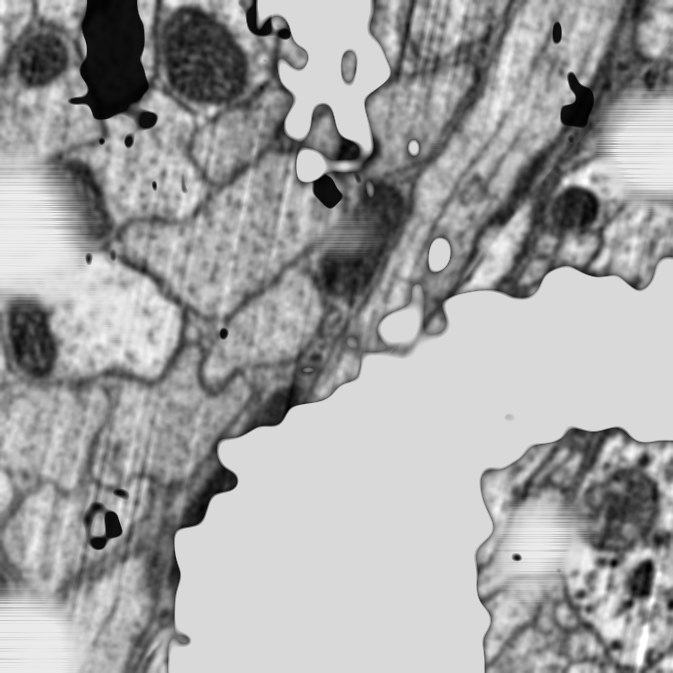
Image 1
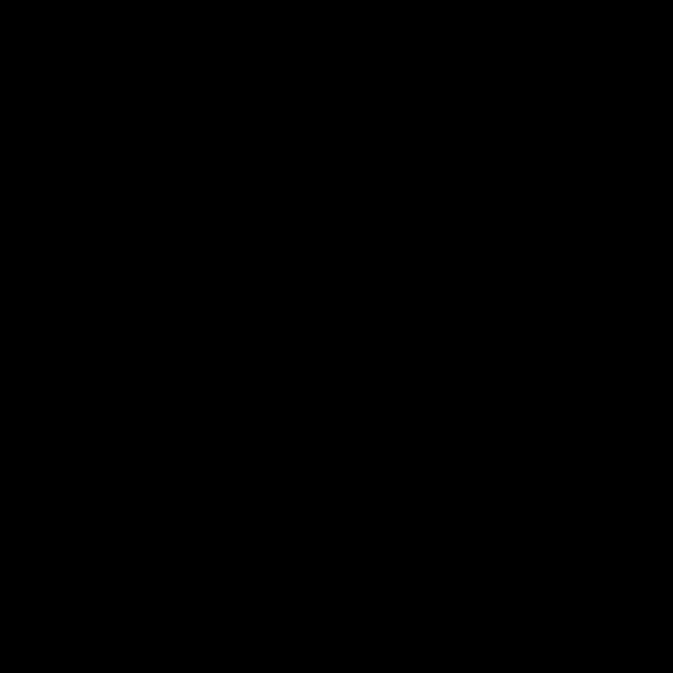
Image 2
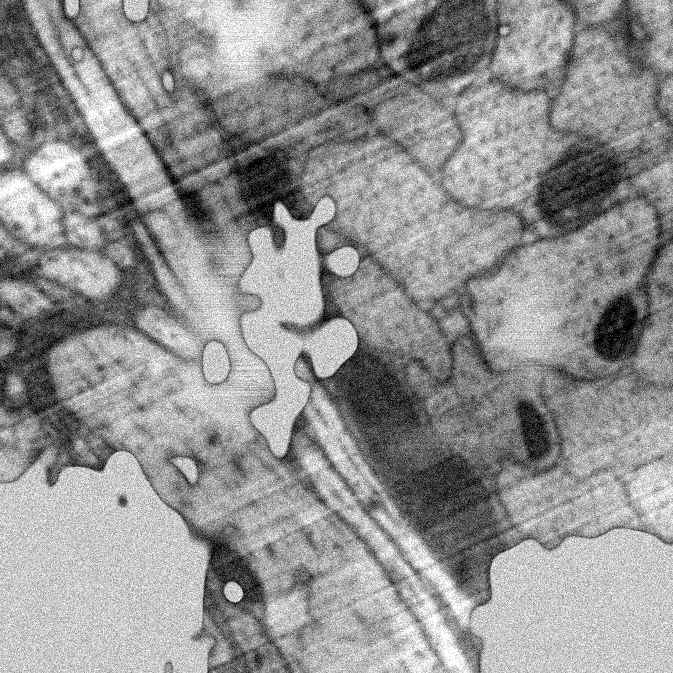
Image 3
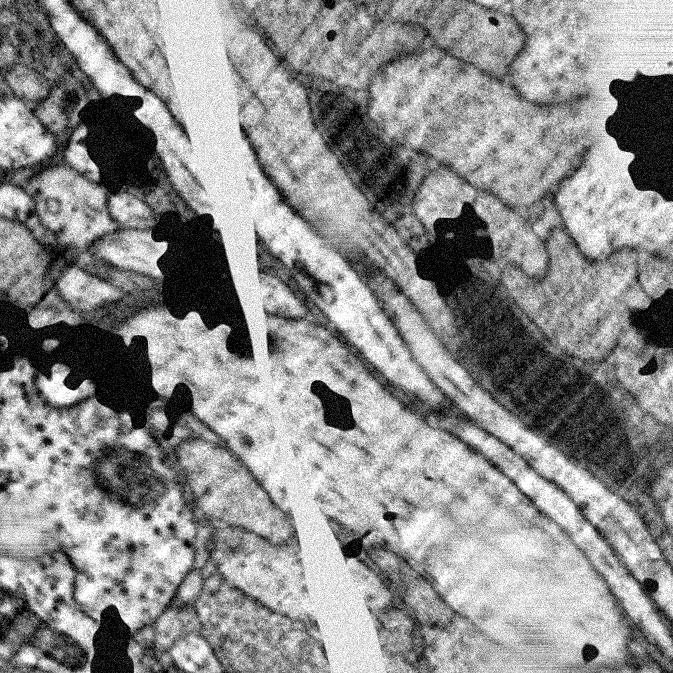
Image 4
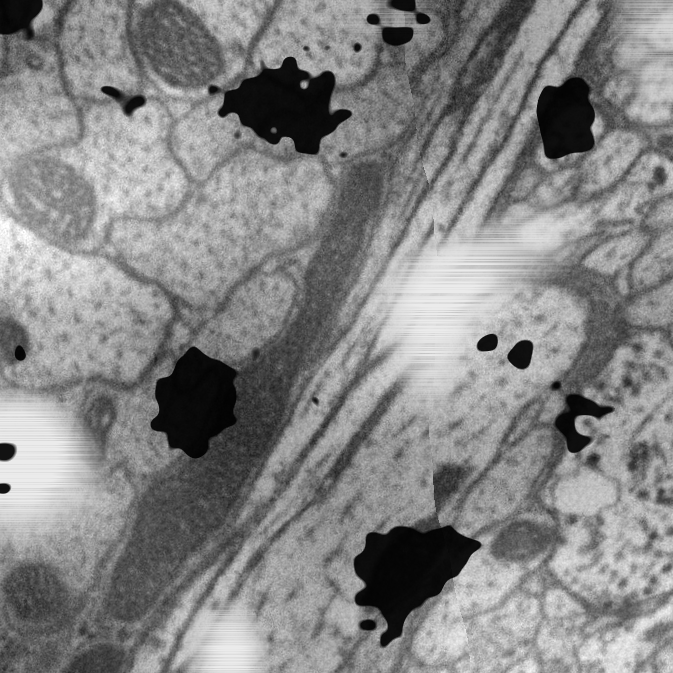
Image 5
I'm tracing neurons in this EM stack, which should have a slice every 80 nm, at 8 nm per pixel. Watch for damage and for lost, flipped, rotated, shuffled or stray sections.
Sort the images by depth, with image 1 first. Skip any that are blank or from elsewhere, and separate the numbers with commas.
1, 4, 3, 5

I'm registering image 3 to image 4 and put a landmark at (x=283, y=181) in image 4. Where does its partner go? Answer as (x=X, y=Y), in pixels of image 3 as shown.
(x=204, y=234)

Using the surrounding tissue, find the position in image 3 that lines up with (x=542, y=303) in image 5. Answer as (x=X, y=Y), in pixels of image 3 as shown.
(x=82, y=339)

